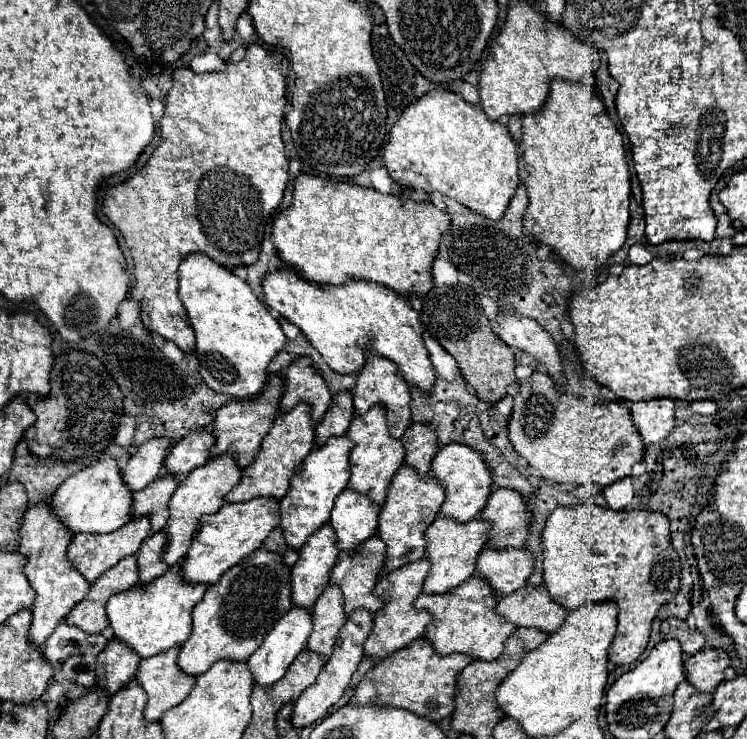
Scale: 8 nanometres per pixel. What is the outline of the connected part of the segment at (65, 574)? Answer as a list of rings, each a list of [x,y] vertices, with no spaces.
[[[47,497],[45,501],[41,501],[37,505],[31,505],[25,511],[23,525],[21,525],[19,551],[27,557],[25,575],[27,575],[29,583],[31,583],[31,587],[37,593],[37,597],[35,597],[35,601],[31,605],[33,623],[31,623],[31,629],[29,629],[29,641],[35,643],[37,647],[41,647],[49,639],[49,635],[53,633],[57,623],[81,599],[85,599],[85,595],[89,591],[89,583],[85,581],[85,577],[67,559],[67,547],[69,547],[71,539],[73,539],[73,533],[65,525],[61,525],[59,517],[53,513],[51,497]]]

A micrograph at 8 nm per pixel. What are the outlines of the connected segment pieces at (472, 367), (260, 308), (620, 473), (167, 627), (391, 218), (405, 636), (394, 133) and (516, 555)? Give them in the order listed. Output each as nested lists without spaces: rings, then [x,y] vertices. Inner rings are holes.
[[[435,285],[423,297],[421,323],[457,361],[465,381],[477,391],[477,397],[487,405],[495,405],[507,393],[507,387],[517,381],[515,353],[491,329],[489,319],[477,293],[467,285]]]
[[[189,253],[177,273],[179,299],[195,331],[195,355],[199,353],[199,373],[203,381],[213,391],[233,395],[235,399],[257,395],[267,381],[269,361],[287,341],[279,321],[257,299],[245,279],[223,269],[205,253]]]
[[[535,371],[529,379],[521,381],[507,431],[519,457],[523,457],[543,479],[555,483],[599,483],[599,487],[607,487],[613,481],[631,475],[631,467],[641,461],[645,453],[641,435],[637,435],[637,429],[633,427],[629,407],[559,391],[555,381],[543,371]]]
[[[183,561],[169,567],[169,571],[153,579],[153,583],[137,583],[127,591],[115,593],[107,601],[107,617],[115,639],[127,643],[143,659],[181,645],[191,635],[191,611],[203,599],[207,585],[187,583],[181,577],[181,563]]]
[[[301,173],[295,179],[291,205],[273,221],[271,239],[281,261],[291,265],[307,281],[341,285],[351,279],[365,279],[381,283],[401,295],[425,295],[433,287],[431,265],[437,255],[439,239],[449,223],[449,213],[437,209],[431,201],[403,201],[399,195],[385,195],[371,187]]]
[[[423,557],[415,563],[399,567],[397,571],[391,571],[389,575],[379,579],[375,593],[383,597],[383,607],[381,607],[381,611],[373,613],[373,629],[371,629],[369,637],[365,639],[365,655],[373,657],[373,659],[389,657],[391,653],[395,653],[401,647],[407,647],[411,641],[419,639],[425,633],[425,627],[427,627],[431,615],[425,609],[415,609],[413,603],[421,593],[427,571],[429,571],[429,561]]]
[[[429,91],[429,95],[423,95],[421,99],[417,99],[417,103],[409,105],[401,113],[397,123],[391,127],[389,141],[383,149],[383,163],[393,181],[397,181],[399,185],[407,185],[413,189],[423,187],[425,191],[439,191],[489,219],[503,217],[519,185],[519,155],[509,129],[499,121],[487,119],[481,107],[467,103],[461,95],[453,91]]]
[[[485,547],[477,561],[477,571],[483,575],[497,595],[509,595],[525,587],[533,573],[533,555],[527,549],[491,549]]]

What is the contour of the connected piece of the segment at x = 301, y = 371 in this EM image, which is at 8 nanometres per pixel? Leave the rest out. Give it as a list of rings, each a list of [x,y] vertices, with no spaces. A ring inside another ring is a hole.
[[[299,357],[287,367],[281,411],[289,411],[289,407],[295,407],[301,401],[311,403],[315,421],[323,419],[331,403],[329,387],[309,357]]]

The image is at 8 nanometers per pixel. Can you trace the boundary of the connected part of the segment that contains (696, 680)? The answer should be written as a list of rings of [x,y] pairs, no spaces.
[[[701,649],[685,659],[687,681],[703,693],[713,693],[725,681],[725,669],[729,665],[731,657],[723,649]]]

